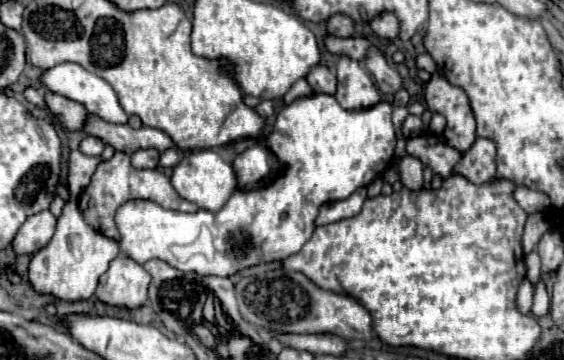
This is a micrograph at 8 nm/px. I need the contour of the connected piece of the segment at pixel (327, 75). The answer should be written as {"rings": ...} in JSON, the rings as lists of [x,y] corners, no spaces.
{"rings":[[[316,66],[316,70],[312,70],[312,74],[308,74],[306,80],[316,94],[330,94],[330,96],[336,94],[338,80],[326,66]]]}

